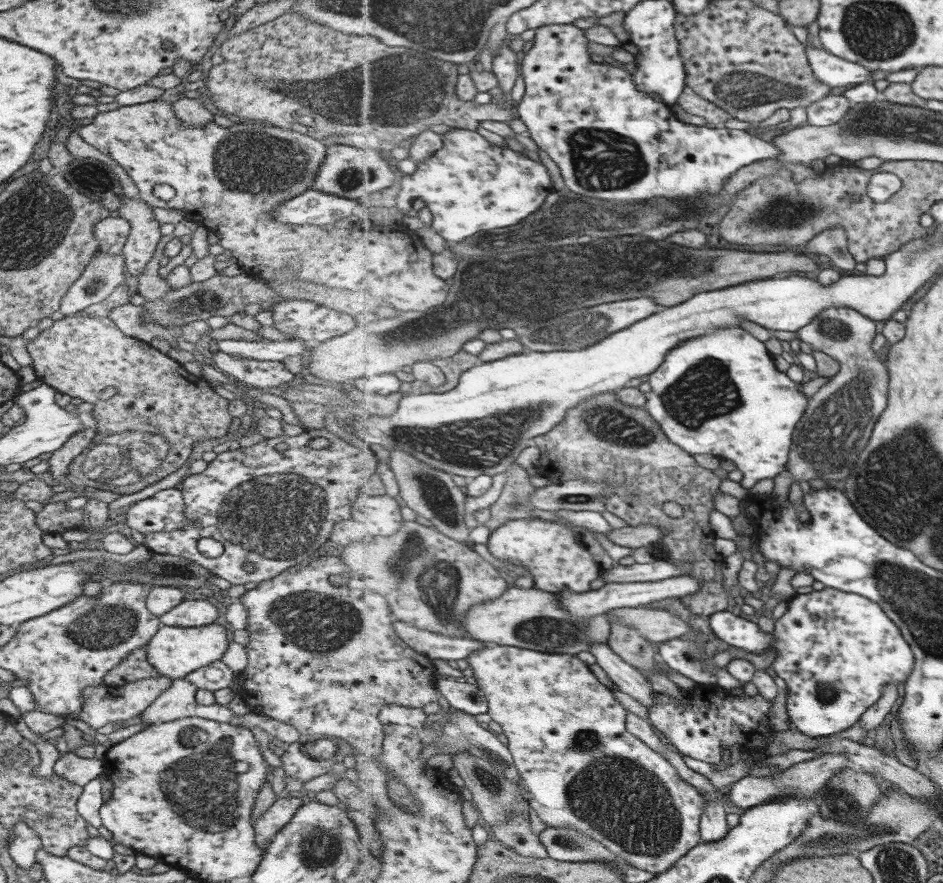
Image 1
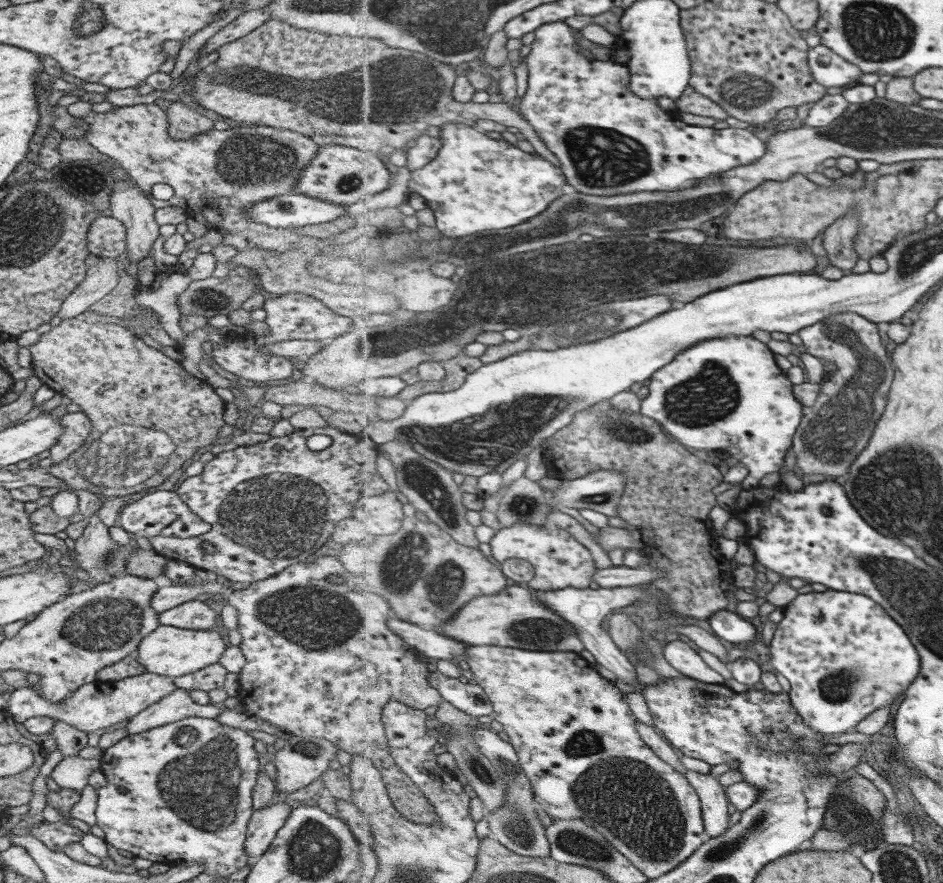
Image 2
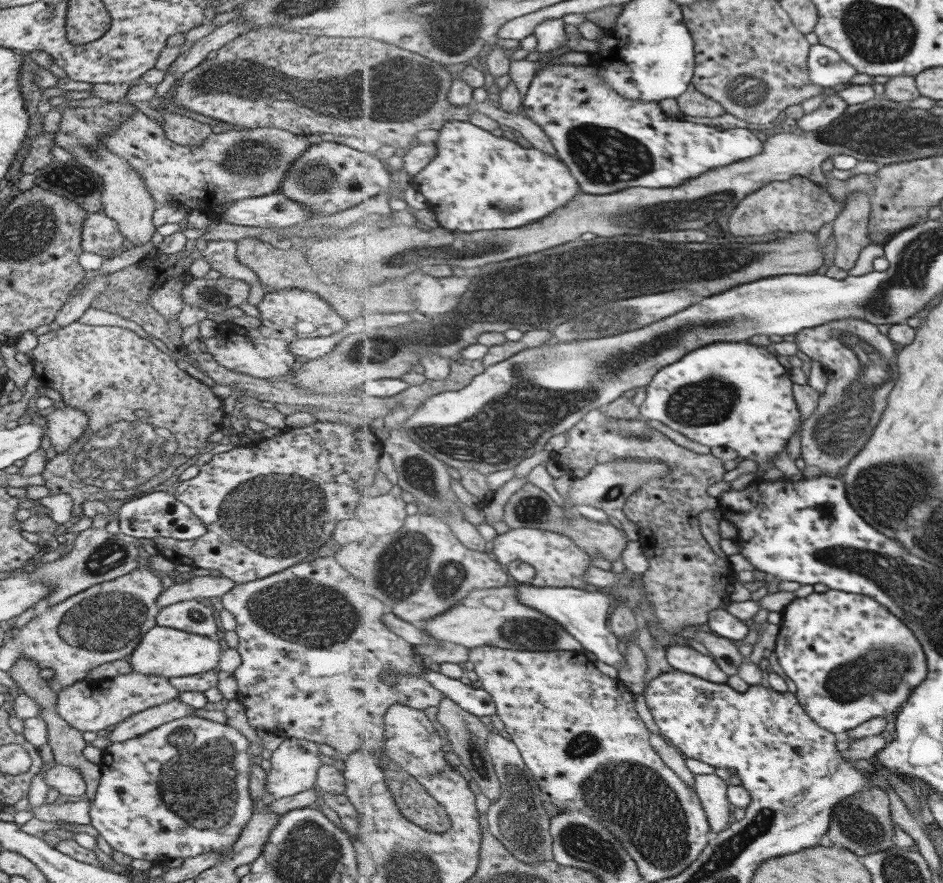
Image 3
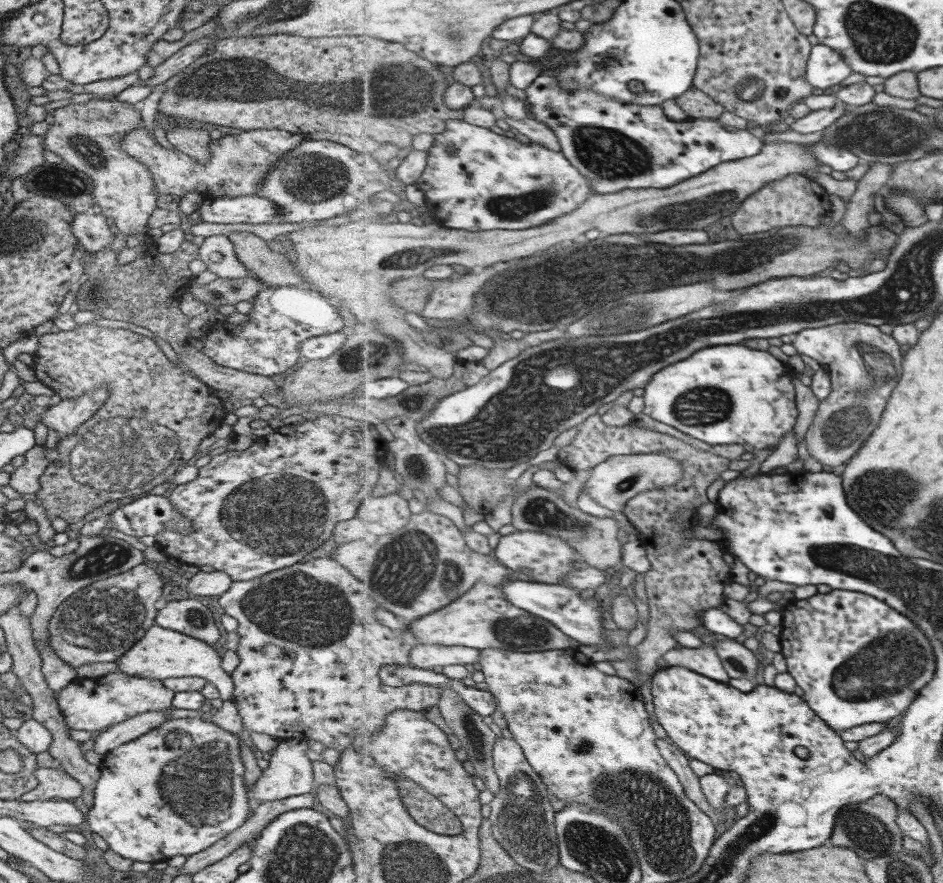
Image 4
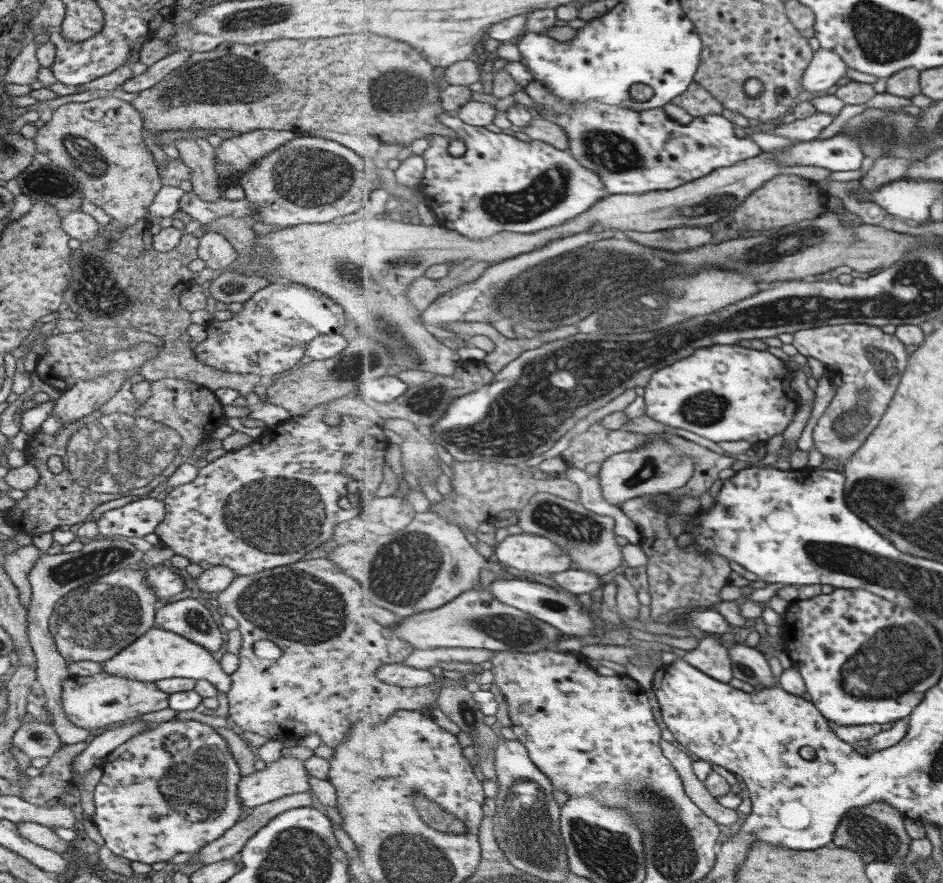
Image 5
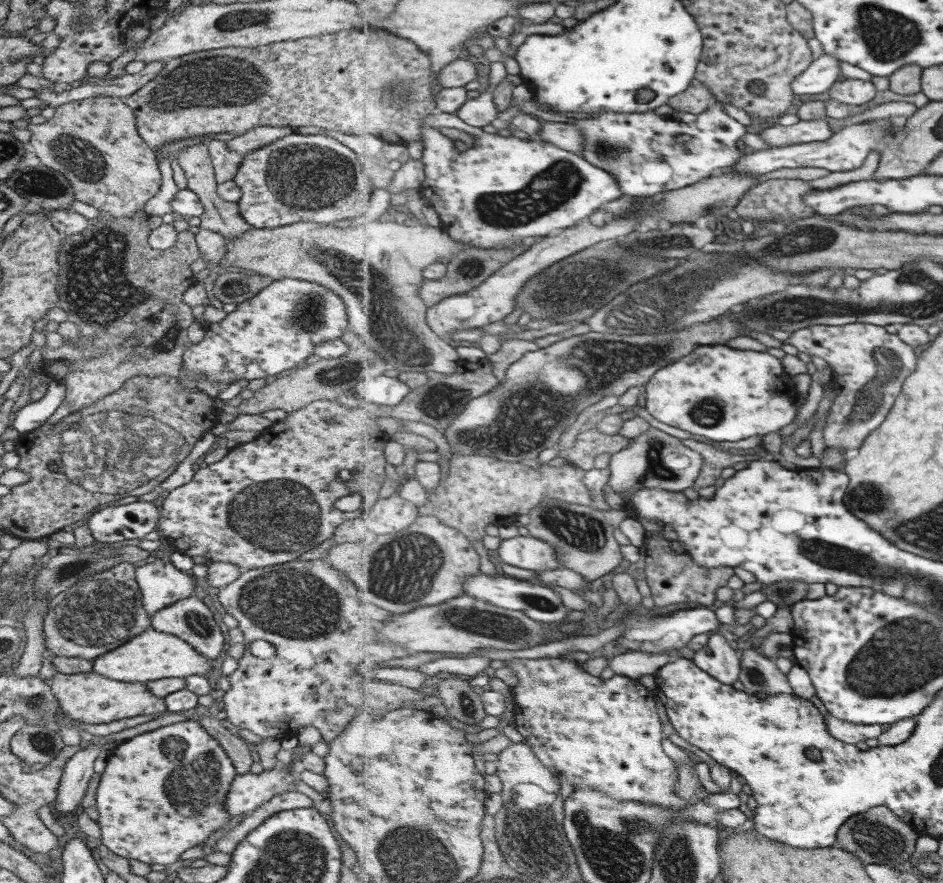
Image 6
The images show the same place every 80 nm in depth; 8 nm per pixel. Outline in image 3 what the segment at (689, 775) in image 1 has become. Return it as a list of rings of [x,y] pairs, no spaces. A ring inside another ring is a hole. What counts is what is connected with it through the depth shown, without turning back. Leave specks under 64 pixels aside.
[[[696,774],[695,791],[708,811],[710,826],[716,835],[731,827],[734,805],[729,799],[728,782],[718,774]]]

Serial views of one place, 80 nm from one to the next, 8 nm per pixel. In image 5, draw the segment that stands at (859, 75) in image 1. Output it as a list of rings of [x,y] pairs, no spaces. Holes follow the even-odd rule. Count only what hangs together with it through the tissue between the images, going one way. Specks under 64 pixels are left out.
[[[821,47],[814,57],[813,63],[806,71],[803,88],[808,92],[824,92],[834,86],[848,74],[849,64],[841,54]]]

